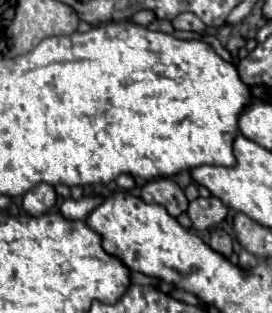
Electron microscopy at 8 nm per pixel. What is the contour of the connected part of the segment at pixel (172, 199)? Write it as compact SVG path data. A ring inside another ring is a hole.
M160 177L152 179L142 187L142 199L146 203L158 203L166 207L166 211L172 217L178 217L188 209L188 199L184 191L178 187L178 183L170 177Z

